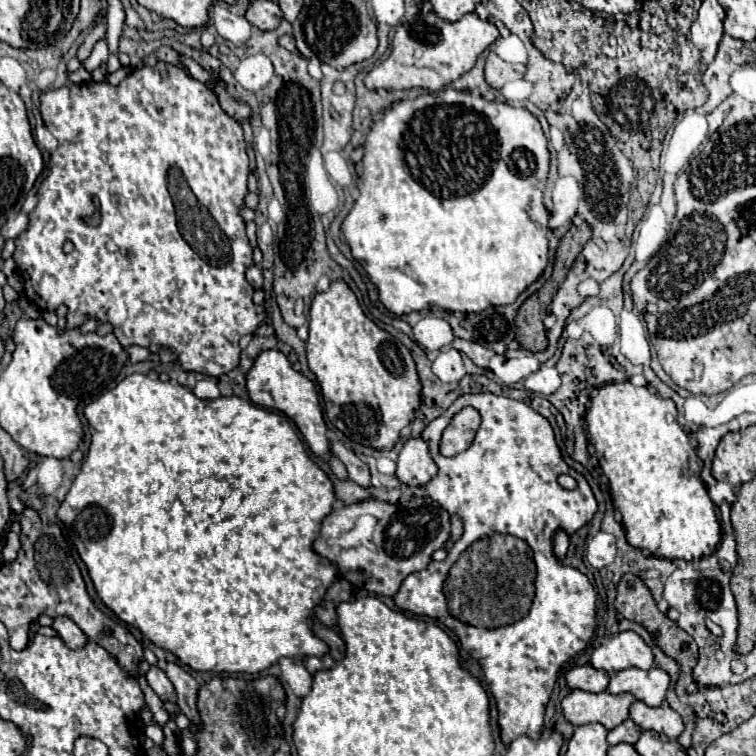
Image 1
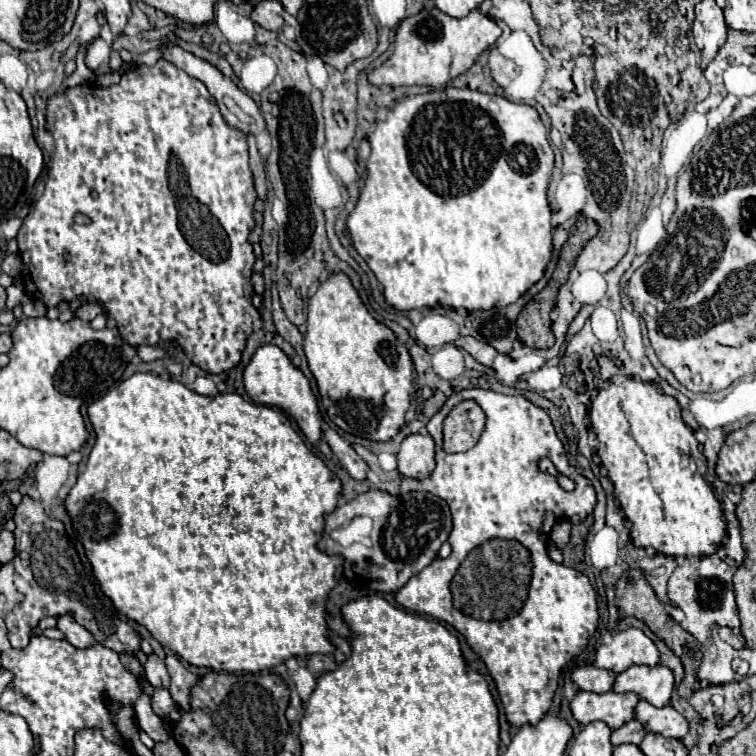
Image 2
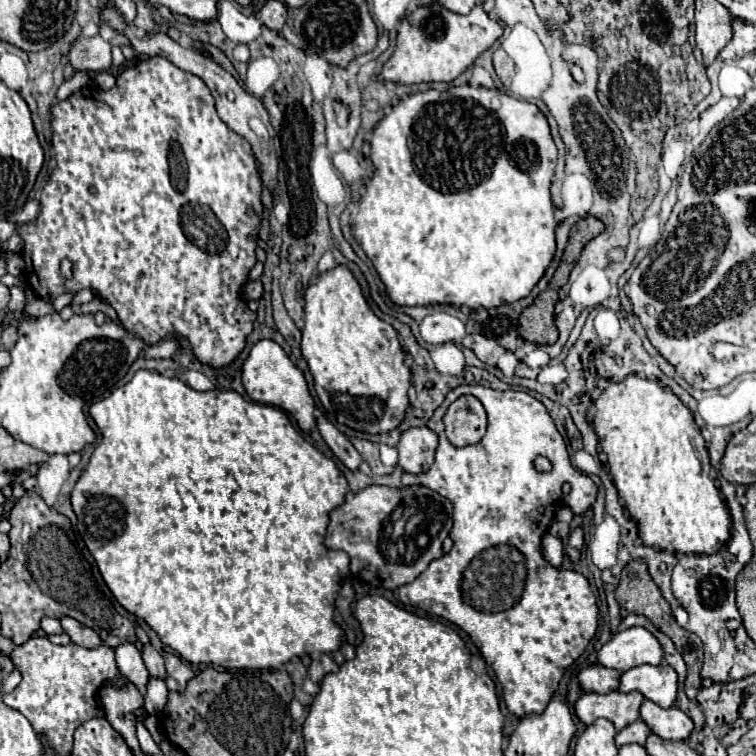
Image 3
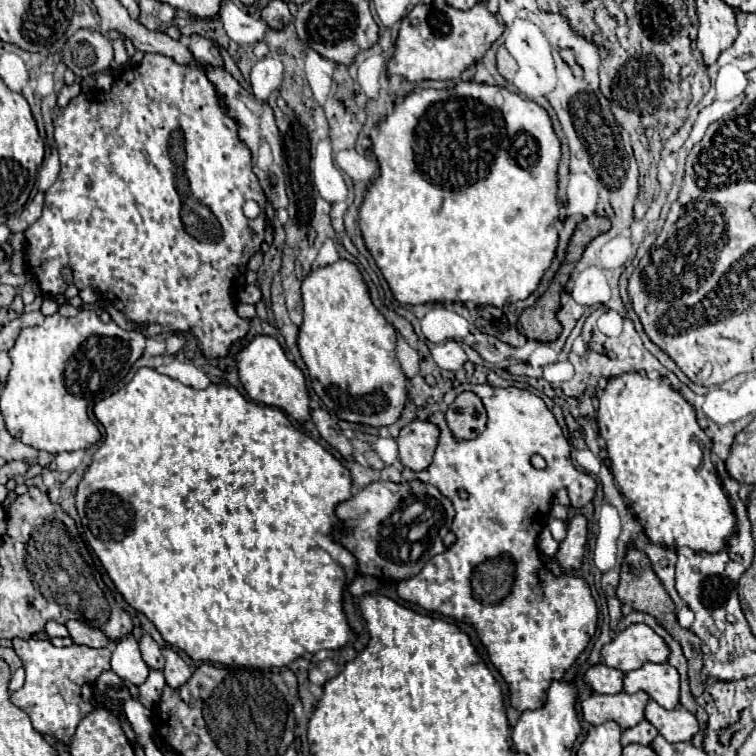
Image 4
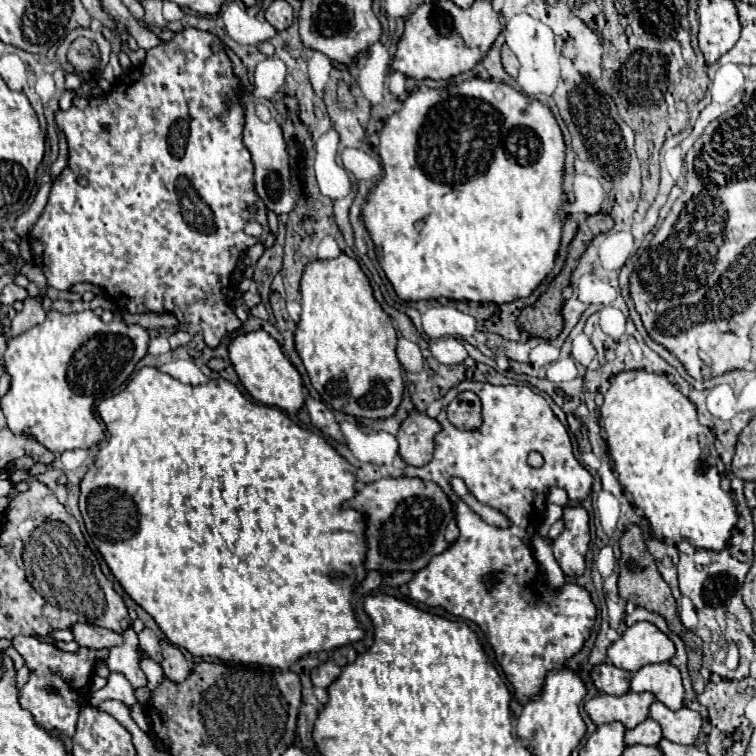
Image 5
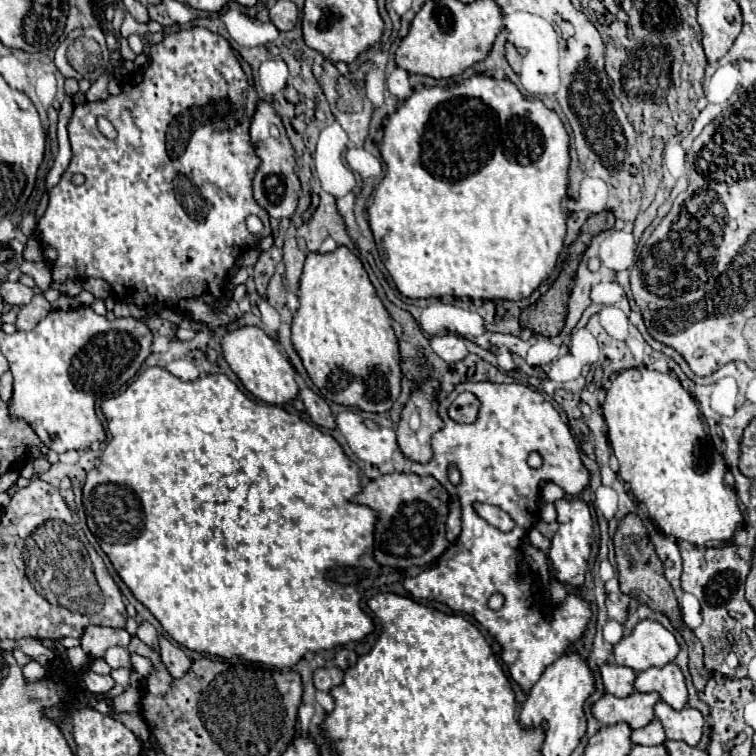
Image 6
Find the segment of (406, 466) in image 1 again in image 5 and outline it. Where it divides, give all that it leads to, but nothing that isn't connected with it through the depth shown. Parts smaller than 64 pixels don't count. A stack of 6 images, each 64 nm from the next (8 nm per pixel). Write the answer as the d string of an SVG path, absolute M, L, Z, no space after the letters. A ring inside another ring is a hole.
M414 412L402 422L396 434L400 444L398 454L410 466L418 466L418 468L426 466L432 460L434 438L438 432L440 432L440 424L436 420L428 418L426 414Z

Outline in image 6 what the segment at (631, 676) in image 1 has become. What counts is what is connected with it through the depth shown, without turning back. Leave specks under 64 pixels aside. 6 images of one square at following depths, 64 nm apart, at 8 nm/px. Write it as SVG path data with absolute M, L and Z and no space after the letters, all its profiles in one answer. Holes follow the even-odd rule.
M674 662L662 668L648 668L644 672L638 672L634 688L638 692L658 692L662 702L670 704L674 710L682 710L688 702L684 676Z

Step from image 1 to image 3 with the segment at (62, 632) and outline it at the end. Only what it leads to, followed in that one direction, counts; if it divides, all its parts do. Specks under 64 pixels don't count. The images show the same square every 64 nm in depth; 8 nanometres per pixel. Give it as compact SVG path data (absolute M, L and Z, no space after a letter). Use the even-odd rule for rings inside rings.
M62 616L62 618L60 618L60 624L62 624L64 632L70 636L70 640L72 640L74 644L78 644L78 646L98 648L98 646L102 644L102 642L100 642L100 636L98 636L92 628L80 624L78 620L74 620L74 618L70 618L70 616Z

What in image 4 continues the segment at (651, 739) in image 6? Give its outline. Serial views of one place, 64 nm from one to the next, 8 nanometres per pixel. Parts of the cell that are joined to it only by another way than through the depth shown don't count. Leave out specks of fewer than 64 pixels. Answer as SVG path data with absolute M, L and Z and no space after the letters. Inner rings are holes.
M642 720L642 722L638 722L636 726L624 730L620 742L622 742L622 746L634 744L634 742L636 742L636 744L644 744L644 746L648 746L656 736L658 736L658 730L656 730L648 720Z

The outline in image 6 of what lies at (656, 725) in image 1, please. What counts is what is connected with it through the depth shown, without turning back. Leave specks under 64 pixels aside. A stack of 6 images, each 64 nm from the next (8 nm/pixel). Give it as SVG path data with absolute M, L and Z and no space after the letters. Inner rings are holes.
M658 702L654 706L656 718L662 722L668 740L682 740L688 746L696 746L702 736L704 718L698 710L686 706L682 710L670 708L666 702Z

